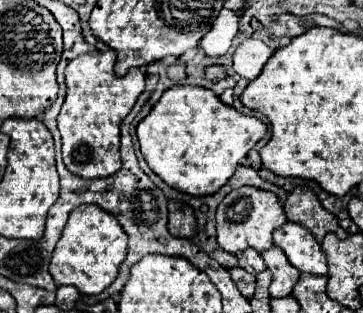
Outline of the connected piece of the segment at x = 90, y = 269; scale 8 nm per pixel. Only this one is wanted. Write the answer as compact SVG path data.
M80 205L70 213L62 237L56 243L50 261L50 275L56 285L72 285L80 293L98 295L116 279L118 267L126 257L126 249L128 235L112 213L100 209L98 205Z

